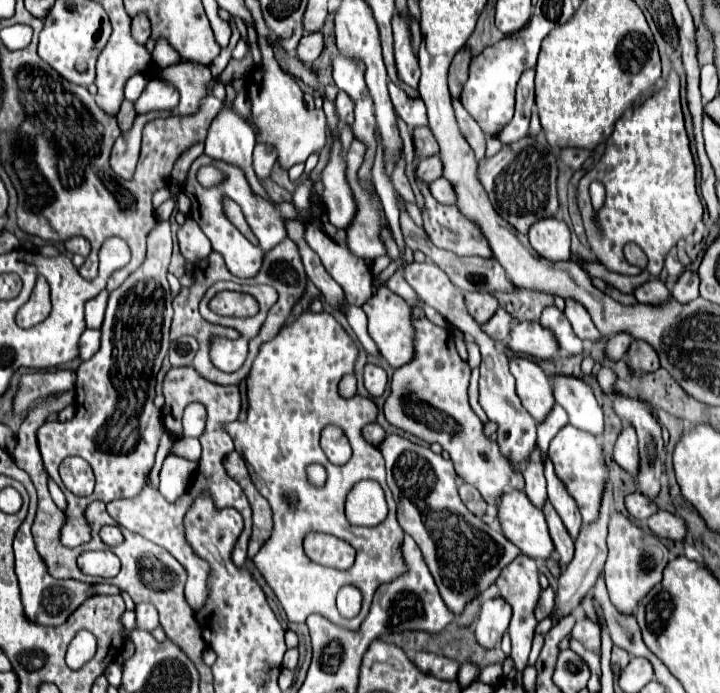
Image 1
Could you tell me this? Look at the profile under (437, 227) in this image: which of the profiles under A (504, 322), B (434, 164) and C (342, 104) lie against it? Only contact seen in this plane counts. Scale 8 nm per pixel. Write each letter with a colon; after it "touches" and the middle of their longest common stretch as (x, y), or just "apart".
A: apart
B: touches (422, 180)
C: apart

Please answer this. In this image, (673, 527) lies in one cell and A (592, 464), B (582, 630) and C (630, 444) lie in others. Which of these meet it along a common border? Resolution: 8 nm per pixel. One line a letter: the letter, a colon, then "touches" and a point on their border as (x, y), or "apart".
A: apart
B: apart
C: apart

